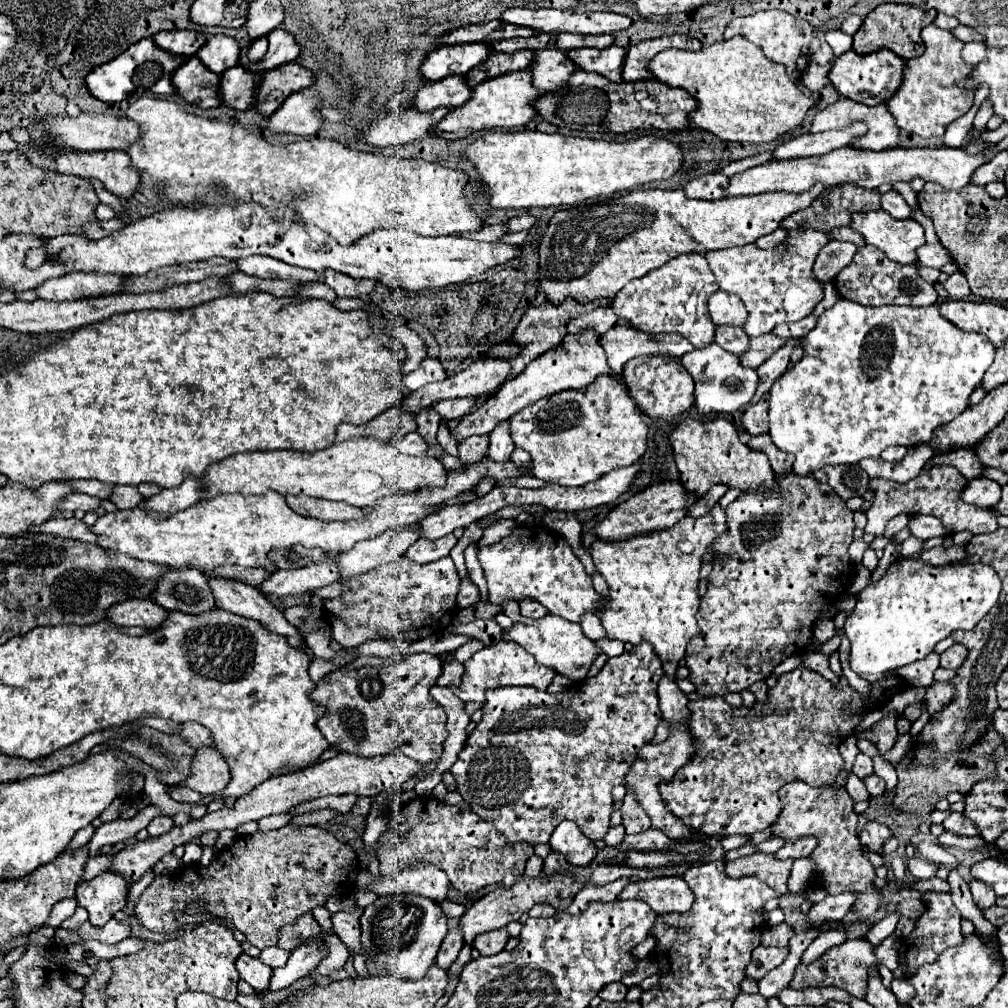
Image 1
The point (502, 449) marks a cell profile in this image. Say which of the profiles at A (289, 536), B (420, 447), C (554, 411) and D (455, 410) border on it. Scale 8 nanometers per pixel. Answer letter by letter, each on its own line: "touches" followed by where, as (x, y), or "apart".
A: touches (496, 461)
B: apart
C: touches (510, 434)
D: apart

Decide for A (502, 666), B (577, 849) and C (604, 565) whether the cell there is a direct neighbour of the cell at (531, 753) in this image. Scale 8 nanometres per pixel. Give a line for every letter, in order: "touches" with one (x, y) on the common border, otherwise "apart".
A: touches (512, 685)
B: touches (572, 822)
C: touches (653, 649)

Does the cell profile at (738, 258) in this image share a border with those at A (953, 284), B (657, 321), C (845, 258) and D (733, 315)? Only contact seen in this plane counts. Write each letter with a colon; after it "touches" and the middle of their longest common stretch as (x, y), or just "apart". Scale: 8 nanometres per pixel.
A: apart
B: touches (711, 271)
C: touches (814, 261)
D: touches (741, 301)

